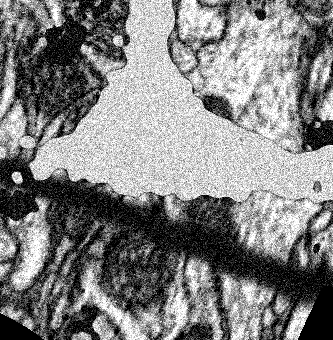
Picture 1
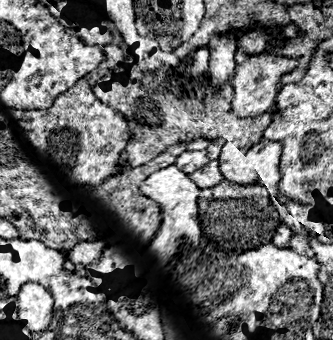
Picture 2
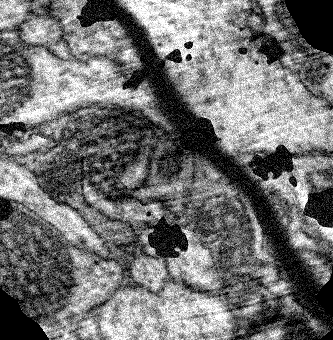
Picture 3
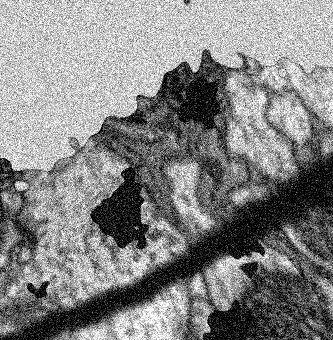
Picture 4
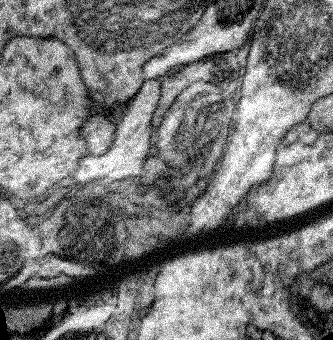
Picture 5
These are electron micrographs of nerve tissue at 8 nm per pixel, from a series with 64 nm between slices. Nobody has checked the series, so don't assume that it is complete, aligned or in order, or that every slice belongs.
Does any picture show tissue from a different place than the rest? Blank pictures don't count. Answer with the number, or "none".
2

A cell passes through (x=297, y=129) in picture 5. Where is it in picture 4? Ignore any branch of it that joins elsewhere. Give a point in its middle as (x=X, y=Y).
(x=198, y=288)

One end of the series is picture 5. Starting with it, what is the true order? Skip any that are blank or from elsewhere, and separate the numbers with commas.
5, 4, 3, 1

